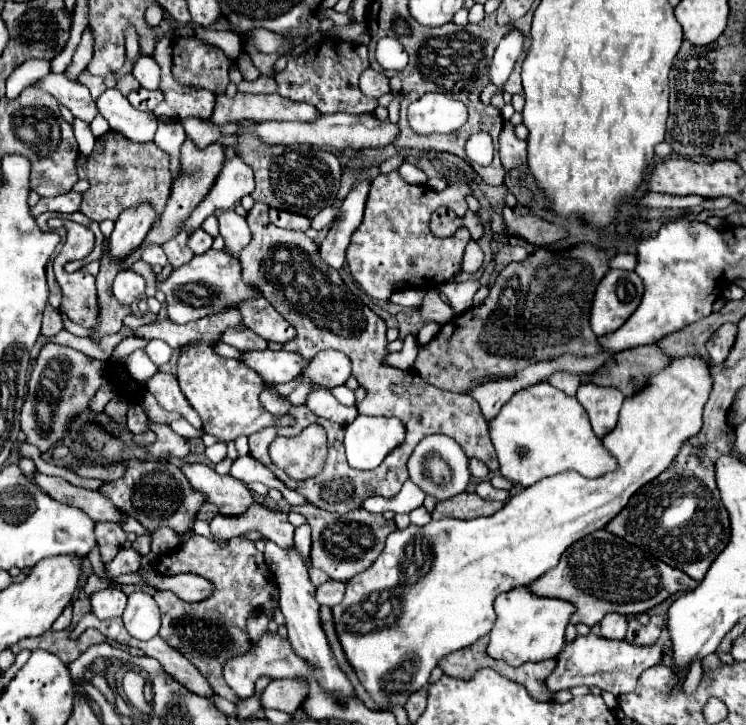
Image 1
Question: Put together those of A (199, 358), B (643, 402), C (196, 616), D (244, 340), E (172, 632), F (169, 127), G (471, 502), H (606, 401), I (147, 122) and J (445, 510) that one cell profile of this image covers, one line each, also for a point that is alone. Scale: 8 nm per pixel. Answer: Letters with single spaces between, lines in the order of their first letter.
A
B
C E
D
F
G J
H
I

